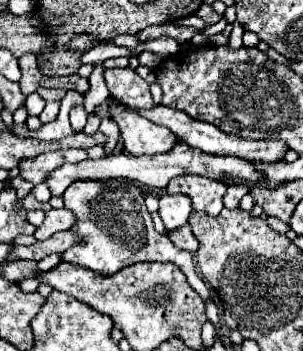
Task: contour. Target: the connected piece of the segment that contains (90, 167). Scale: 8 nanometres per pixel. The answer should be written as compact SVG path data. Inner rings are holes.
M178 142L172 152L160 154L160 156L130 156L130 154L112 154L104 156L98 160L84 160L80 164L64 164L64 168L54 170L46 184L50 186L52 196L62 196L64 190L78 180L108 180L108 178L128 178L134 182L142 182L146 188L156 188L162 190L168 186L168 182L180 174L198 174L198 176L208 176L218 180L220 176L234 176L234 178L244 178L244 180L262 180L264 176L246 160L234 158L234 156L214 156L214 154L204 154L196 148L188 148L188 144Z

